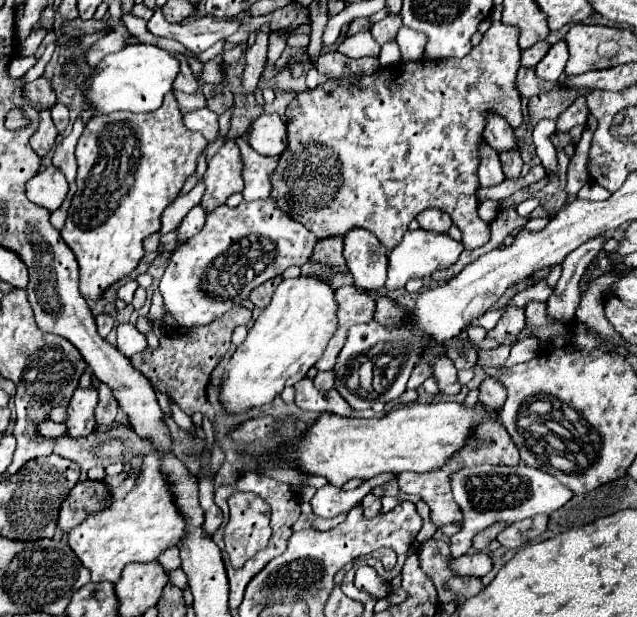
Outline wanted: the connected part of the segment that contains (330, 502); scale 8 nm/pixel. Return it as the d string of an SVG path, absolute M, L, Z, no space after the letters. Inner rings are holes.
M382 474L382 476L376 476L376 478L368 480L368 482L364 482L360 488L354 488L354 490L348 490L348 492L338 488L338 486L326 484L322 488L318 488L314 498L310 500L312 510L314 510L314 514L318 514L322 518L334 518L338 514L344 514L352 506L356 506L374 486L384 484L390 478L396 478L396 476L394 474Z

